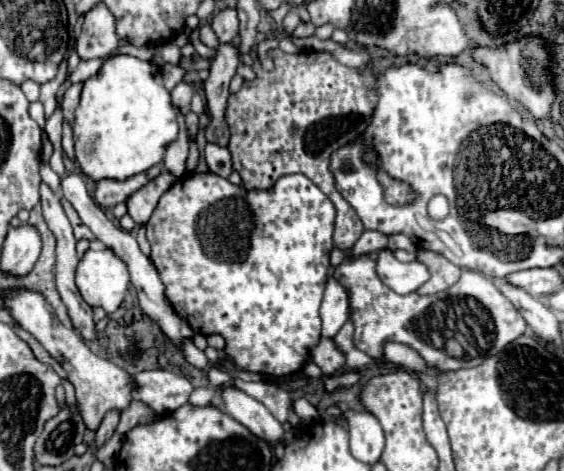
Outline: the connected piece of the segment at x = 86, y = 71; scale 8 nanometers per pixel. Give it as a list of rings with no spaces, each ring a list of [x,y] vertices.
[[[95,58],[95,60],[85,60],[85,62],[79,62],[79,66],[77,66],[77,68],[69,74],[69,78],[65,80],[65,84],[59,88],[57,98],[61,100],[61,98],[63,98],[63,92],[65,92],[71,84],[75,84],[75,82],[83,82],[83,80],[87,80],[87,78],[95,76],[95,74],[99,72],[99,68],[103,66],[103,62],[105,62],[105,58]]]

